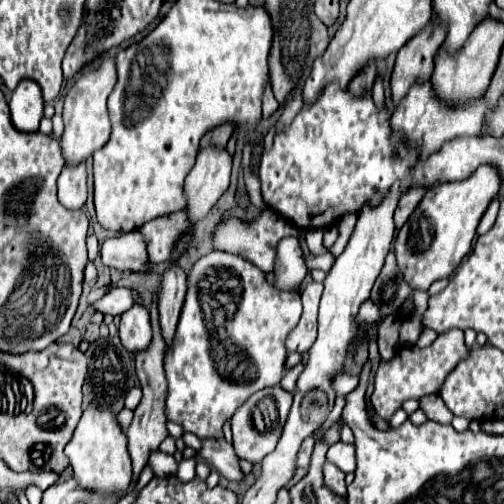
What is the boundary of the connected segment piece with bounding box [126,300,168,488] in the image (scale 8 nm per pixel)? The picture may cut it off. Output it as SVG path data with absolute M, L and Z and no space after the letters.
M152 300L150 302L150 322L152 322L152 340L148 344L146 350L136 352L134 360L136 360L136 374L140 380L140 386L144 390L144 396L138 404L138 408L134 410L134 420L130 424L130 428L126 430L128 436L128 452L132 458L132 466L134 466L134 478L132 478L132 486L136 484L136 476L140 474L140 470L146 466L146 458L152 450L158 450L160 442L168 436L166 432L166 414L164 414L164 398L166 398L166 382L164 382L164 368L162 368L162 358L164 358L164 348L166 342L162 338L162 330L160 330L160 322L158 322L158 302Z

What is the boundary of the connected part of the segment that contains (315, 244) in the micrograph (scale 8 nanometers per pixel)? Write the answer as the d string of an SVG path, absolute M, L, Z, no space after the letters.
M312 228L312 230L306 232L306 244L308 244L308 250L310 250L312 254L316 254L316 256L328 252L328 248L326 248L324 242L322 242L322 232L324 232L324 230L318 230L318 228Z

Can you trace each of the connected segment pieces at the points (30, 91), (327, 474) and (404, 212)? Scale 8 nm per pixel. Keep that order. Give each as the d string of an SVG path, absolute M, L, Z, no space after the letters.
M28 78L22 80L10 98L12 124L24 132L36 132L42 120L42 110L44 98L38 82L32 82Z
M330 462L324 464L324 482L326 482L326 486L328 486L334 494L346 498L346 482L344 482L344 474L342 474L340 470L336 470L336 466L332 466Z
M412 186L412 188L400 198L398 208L396 208L396 212L394 212L394 224L396 224L396 228L402 228L402 226L404 226L404 222L406 222L408 216L414 212L414 208L418 206L418 202L422 200L422 196L426 194L428 188L430 188L430 186Z

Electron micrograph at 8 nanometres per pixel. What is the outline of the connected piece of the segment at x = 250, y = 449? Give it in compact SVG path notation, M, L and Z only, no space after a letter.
M280 386L264 388L252 394L232 416L232 434L234 434L234 450L240 458L248 462L260 462L266 454L276 448L276 442L282 434L288 410L292 408L292 394L284 392Z

